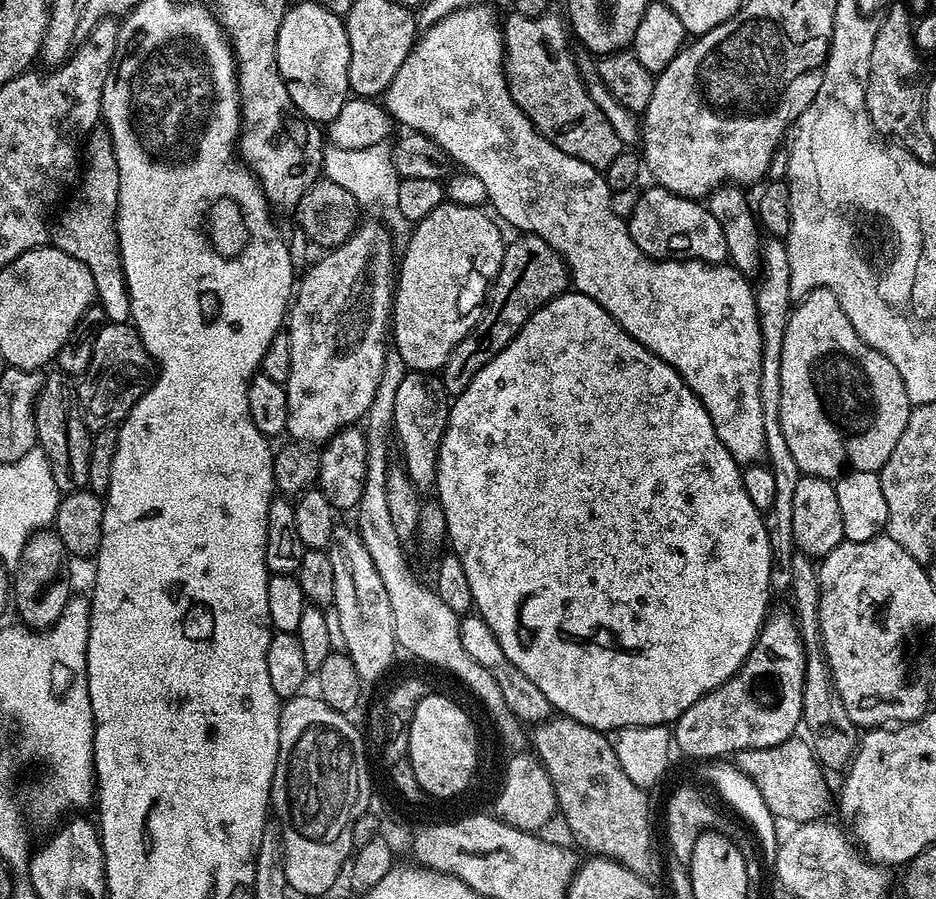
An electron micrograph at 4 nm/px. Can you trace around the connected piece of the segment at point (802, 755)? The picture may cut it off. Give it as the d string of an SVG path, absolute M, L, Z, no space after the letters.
M793 738L782 742L778 746L770 746L769 748L751 748L750 750L742 750L735 753L734 763L738 770L746 774L758 791L762 794L762 799L766 802L766 806L771 810L772 815L777 821L792 820L793 825L806 824L809 822L819 821L828 812L828 807L833 807L834 792L828 789L828 780L825 769L821 767L820 762L816 759L813 752L813 745L806 739Z

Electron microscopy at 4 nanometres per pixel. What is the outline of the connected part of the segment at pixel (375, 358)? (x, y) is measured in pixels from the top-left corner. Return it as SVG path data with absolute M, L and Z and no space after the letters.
M376 220L370 221L369 224L365 224L365 222L361 223L344 244L325 251L322 256L324 257L301 280L299 277L298 287L295 289L294 299L291 301L286 317L286 331L288 341L290 342L290 378L286 385L288 389L287 435L293 441L313 446L323 445L324 441L332 437L335 432L353 427L357 422L360 422L356 420L361 419L363 421L368 415L368 407L370 406L370 402L374 402L374 398L376 397L376 391L382 378L382 366L389 351L392 297L394 295L394 281L398 271L397 257L395 255L392 257L392 236Z

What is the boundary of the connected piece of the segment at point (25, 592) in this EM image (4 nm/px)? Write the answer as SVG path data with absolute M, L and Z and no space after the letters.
M41 530L28 540L26 550L15 569L12 580L12 598L14 606L25 627L33 631L51 628L56 620L63 615L65 606L71 599L69 557L64 551L60 537L51 531Z

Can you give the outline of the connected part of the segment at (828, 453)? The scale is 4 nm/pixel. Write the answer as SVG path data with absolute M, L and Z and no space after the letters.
M815 288L793 307L792 316L786 322L786 338L782 338L782 370L780 373L782 374L782 433L786 436L786 443L790 446L794 461L800 467L801 473L833 482L839 480L847 471L879 473L886 458L894 454L894 446L898 446L898 440L902 438L902 432L906 430L906 422L914 406L906 398L906 386L902 382L902 374L894 370L890 358L878 354L878 350L874 350L874 346L865 342L858 334L858 330L854 330L854 326L850 326L850 318L846 318L846 310L842 310L838 298L829 288Z

